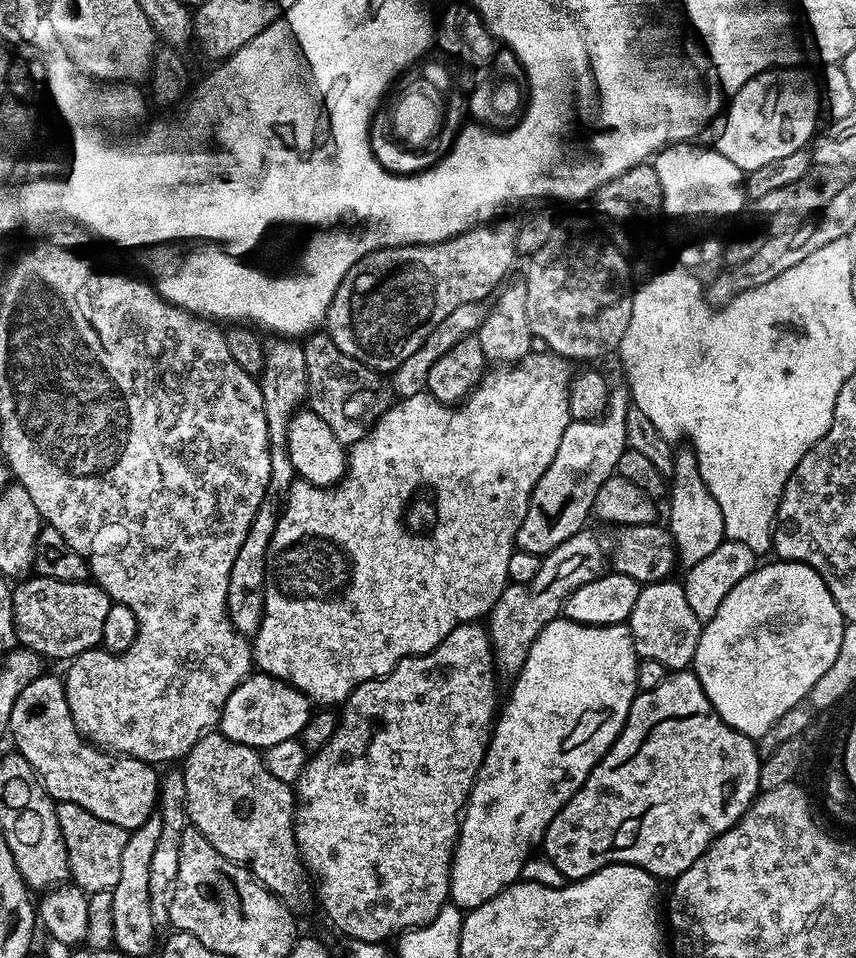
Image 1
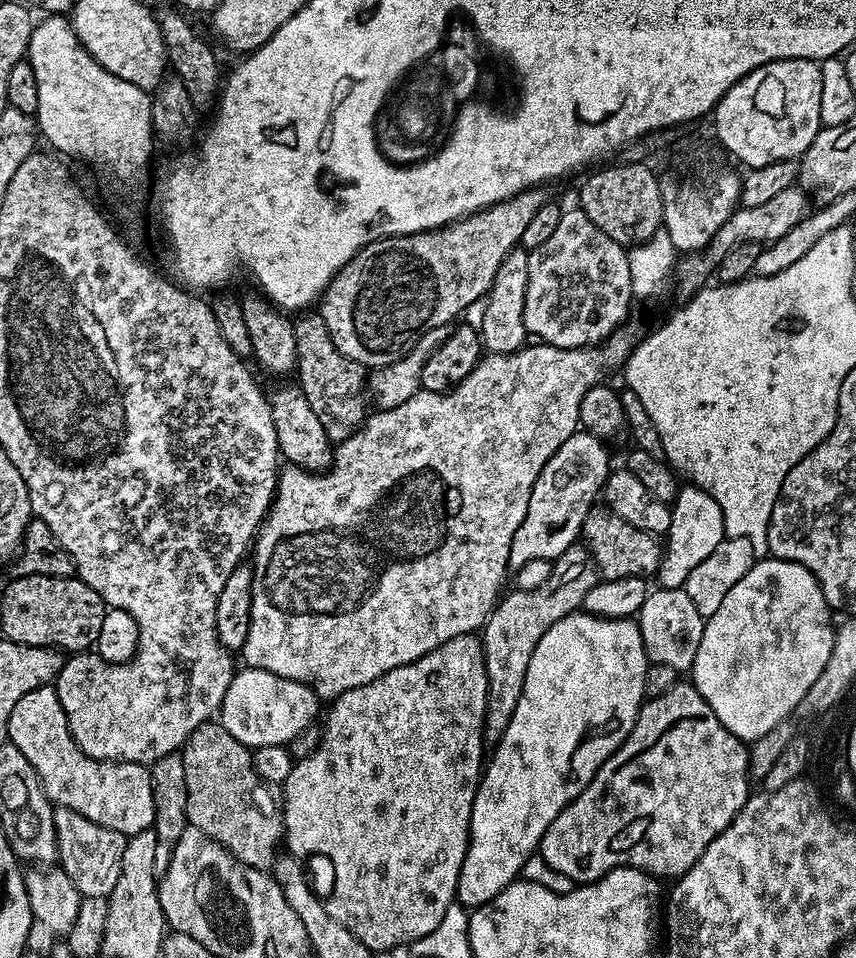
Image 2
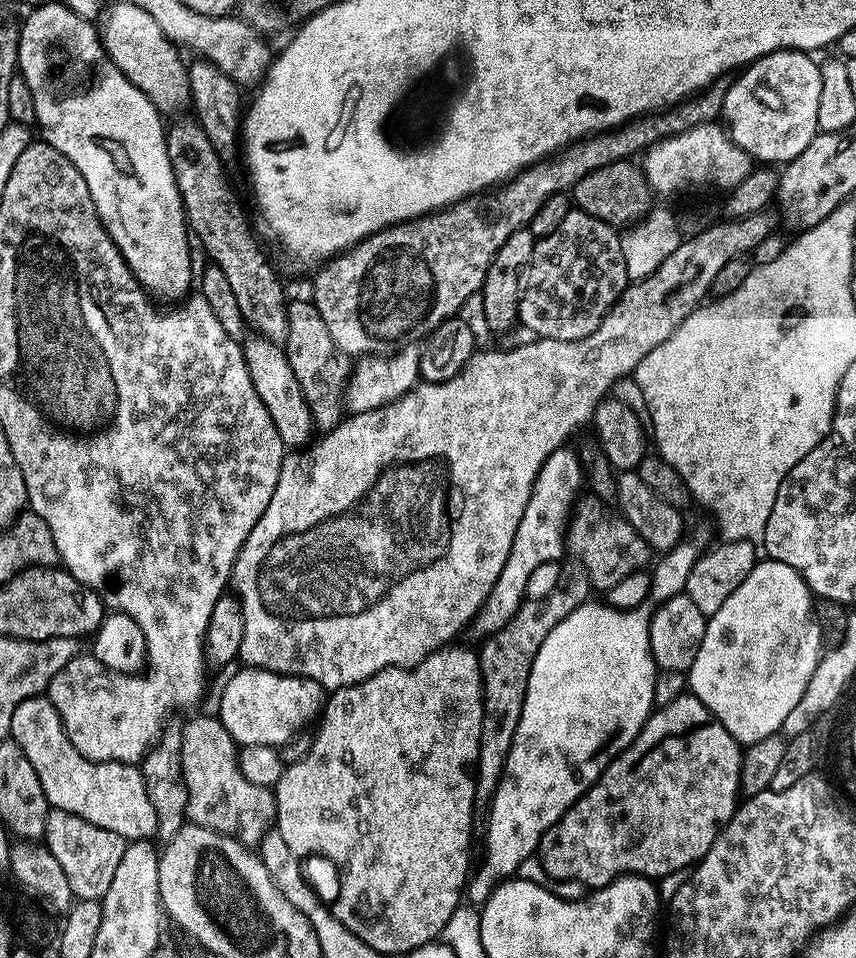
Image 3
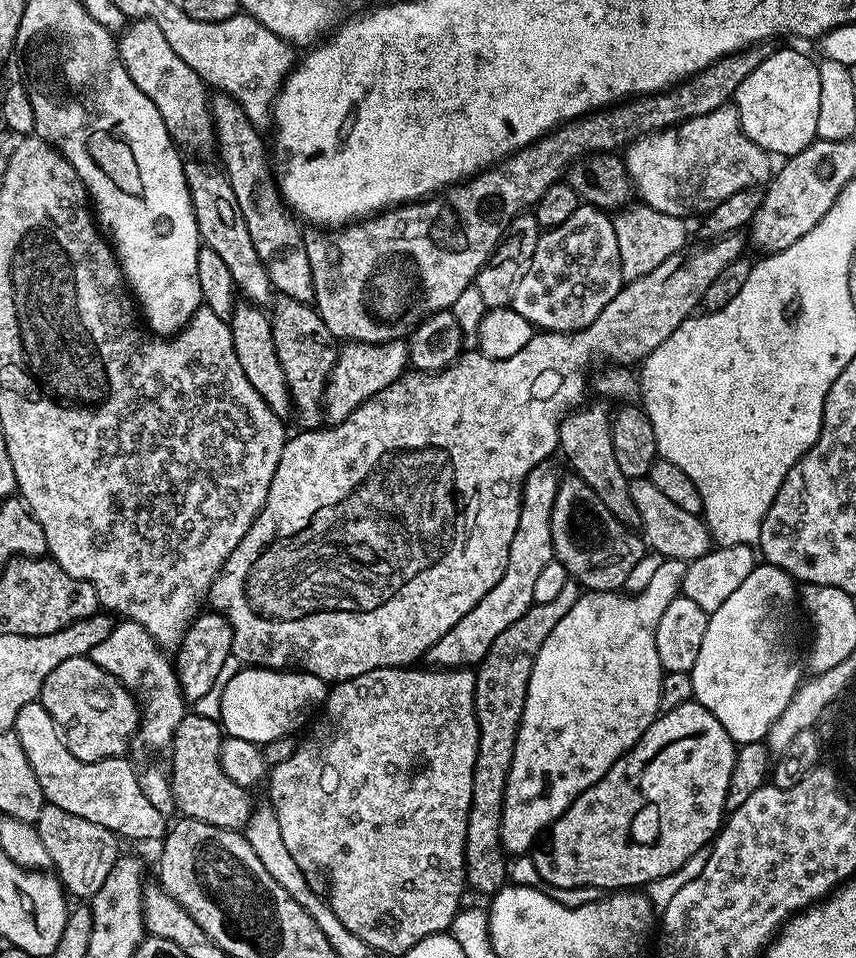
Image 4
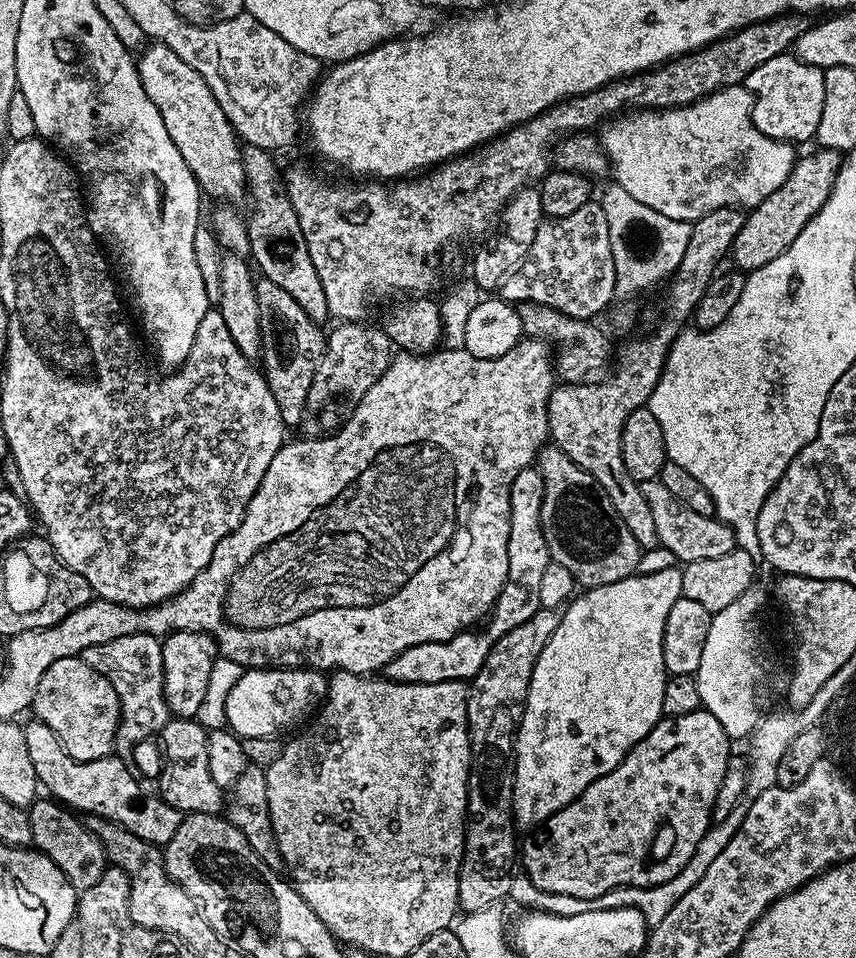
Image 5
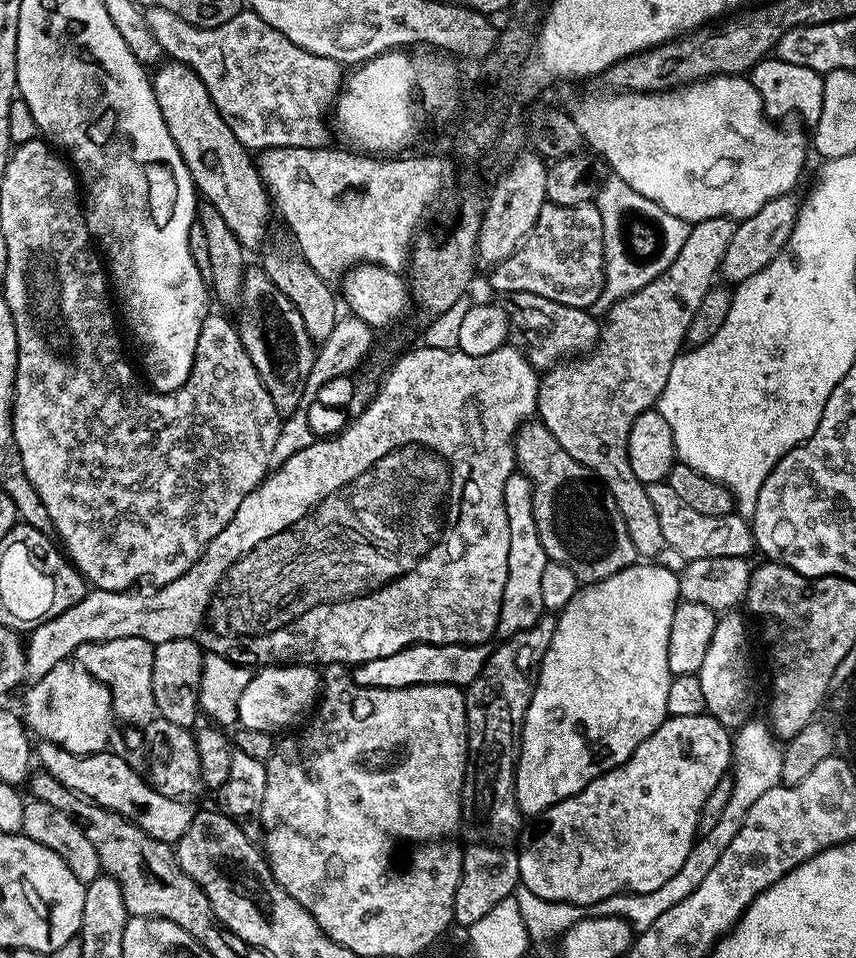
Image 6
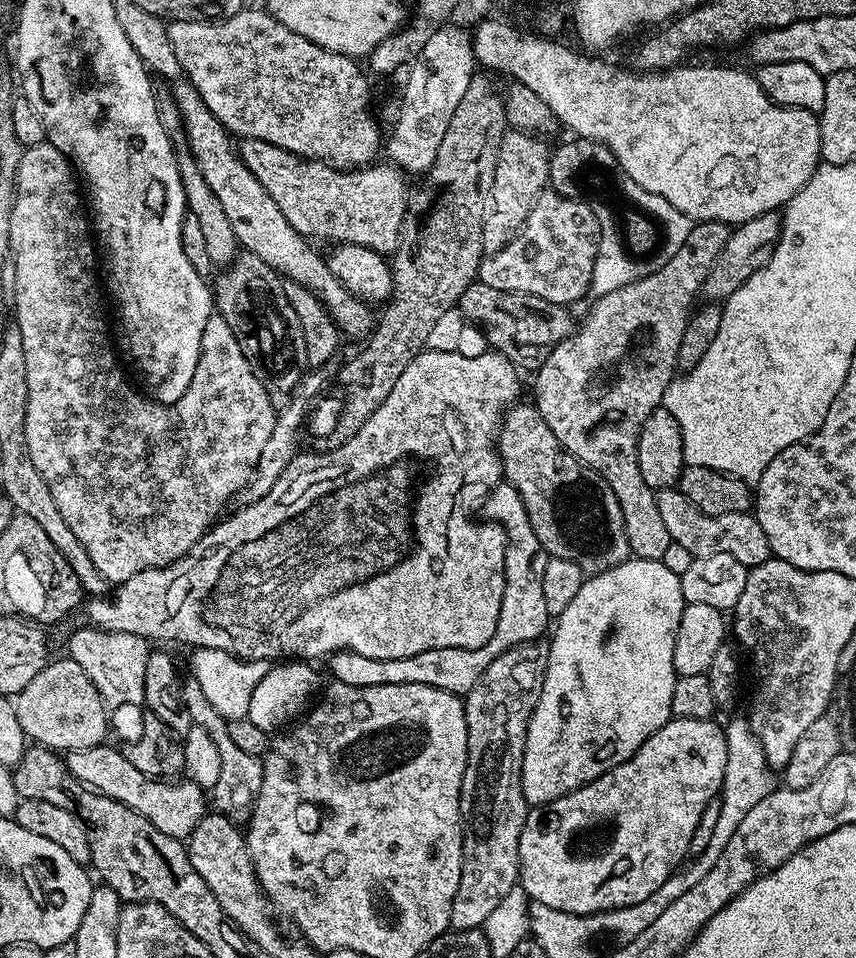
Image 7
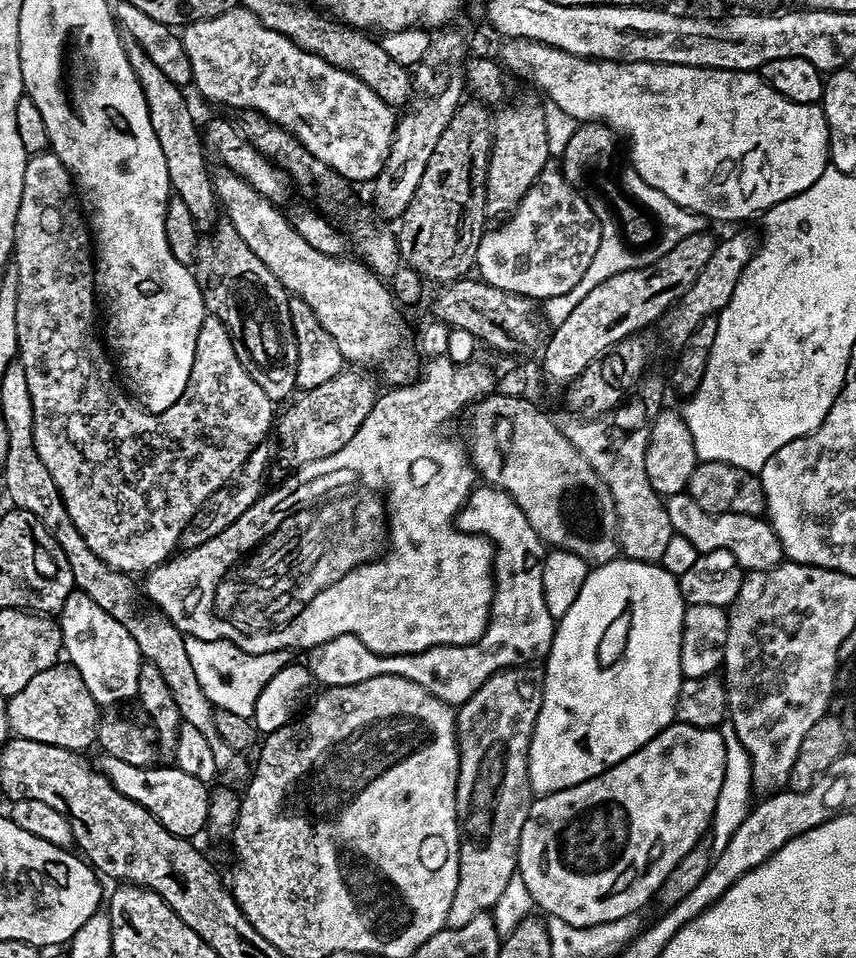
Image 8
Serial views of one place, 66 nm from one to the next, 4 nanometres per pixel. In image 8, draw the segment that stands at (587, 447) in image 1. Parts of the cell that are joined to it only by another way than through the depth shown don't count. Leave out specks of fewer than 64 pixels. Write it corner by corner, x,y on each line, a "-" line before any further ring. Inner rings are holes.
477,486
460,507
456,527
475,536
484,536
494,545
492,575
496,589
492,595
492,613
482,638
473,644
447,644
414,654
380,656
358,638
342,634
338,638
330,638
330,642
322,642
307,653
306,665
317,685
337,688
366,682
366,678
404,676
410,682
418,682
418,686
434,694
434,698
459,706
503,668
528,666
531,660
540,662
547,657
557,621
550,610
546,610
546,598
542,594
546,545
534,526
526,522
526,514
518,510
518,502
500,488

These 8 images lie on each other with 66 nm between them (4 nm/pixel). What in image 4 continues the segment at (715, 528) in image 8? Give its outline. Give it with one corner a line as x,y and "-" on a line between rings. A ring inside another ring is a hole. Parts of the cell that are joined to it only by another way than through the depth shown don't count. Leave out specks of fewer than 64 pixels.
647,478
631,481
630,498
634,498
634,506
638,510
640,519
638,528
642,533
642,539
653,553
669,560
691,562
702,558
702,554
712,551
714,541
703,519
689,514
686,510
681,510
679,506
674,506
674,502
668,501
654,487
654,482
650,482

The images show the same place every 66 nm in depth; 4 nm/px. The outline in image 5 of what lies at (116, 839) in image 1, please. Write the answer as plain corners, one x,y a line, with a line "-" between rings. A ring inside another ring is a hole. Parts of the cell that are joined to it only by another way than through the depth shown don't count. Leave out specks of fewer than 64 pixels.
51,798
36,799
31,808
27,809
27,813
30,830
33,831
32,844
48,856
50,862
54,862
58,870
62,870
62,874
66,874
66,878
78,892
94,886
108,867
108,859
104,846
89,831
85,821
75,811

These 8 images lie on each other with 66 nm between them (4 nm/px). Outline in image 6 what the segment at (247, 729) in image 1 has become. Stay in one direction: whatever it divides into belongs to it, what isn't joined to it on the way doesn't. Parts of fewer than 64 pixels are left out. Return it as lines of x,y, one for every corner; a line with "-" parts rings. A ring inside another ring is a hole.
273,665
253,673
239,699
237,721
243,728
273,734
298,721
313,709
322,692
321,673
313,665

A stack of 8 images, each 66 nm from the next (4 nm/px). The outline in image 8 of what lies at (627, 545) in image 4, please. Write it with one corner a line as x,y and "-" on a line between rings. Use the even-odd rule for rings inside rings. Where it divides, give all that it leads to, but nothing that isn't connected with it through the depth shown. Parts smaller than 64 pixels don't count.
493,394
476,401
468,424
472,427
470,456
477,473
485,485
508,492
510,498
518,502
518,510
526,514
526,522
534,526
545,545
578,554
578,558
585,560
589,566
617,559
621,555
618,514
606,482
602,482
594,466
590,466
590,462
578,454
578,450
566,438
563,427
559,423
555,424
534,401
528,399
527,395

